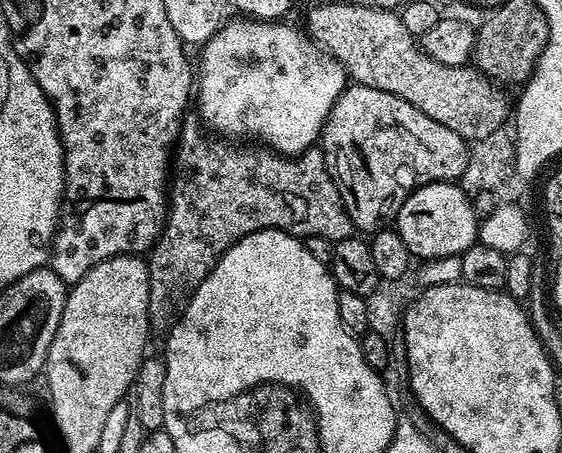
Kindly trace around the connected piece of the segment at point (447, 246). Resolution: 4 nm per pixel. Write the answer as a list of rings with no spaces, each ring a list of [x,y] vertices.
[[[429,182],[409,195],[399,208],[395,229],[403,236],[414,259],[455,258],[479,238],[479,219],[473,210],[470,195],[451,182]]]

